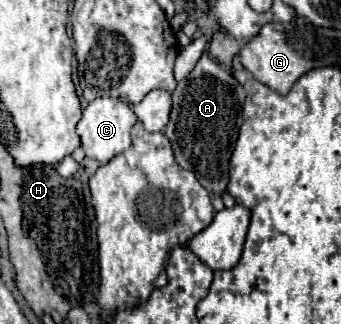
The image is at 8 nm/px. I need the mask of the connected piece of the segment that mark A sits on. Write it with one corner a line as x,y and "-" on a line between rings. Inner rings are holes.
207,52
201,54
187,80
181,80
173,90
173,110
165,134
173,144
177,162
201,176
197,178
201,186
207,192
213,192
209,196
217,212
225,208
221,202
221,194
227,190
229,184
229,160
239,136
237,124
243,100
245,88

